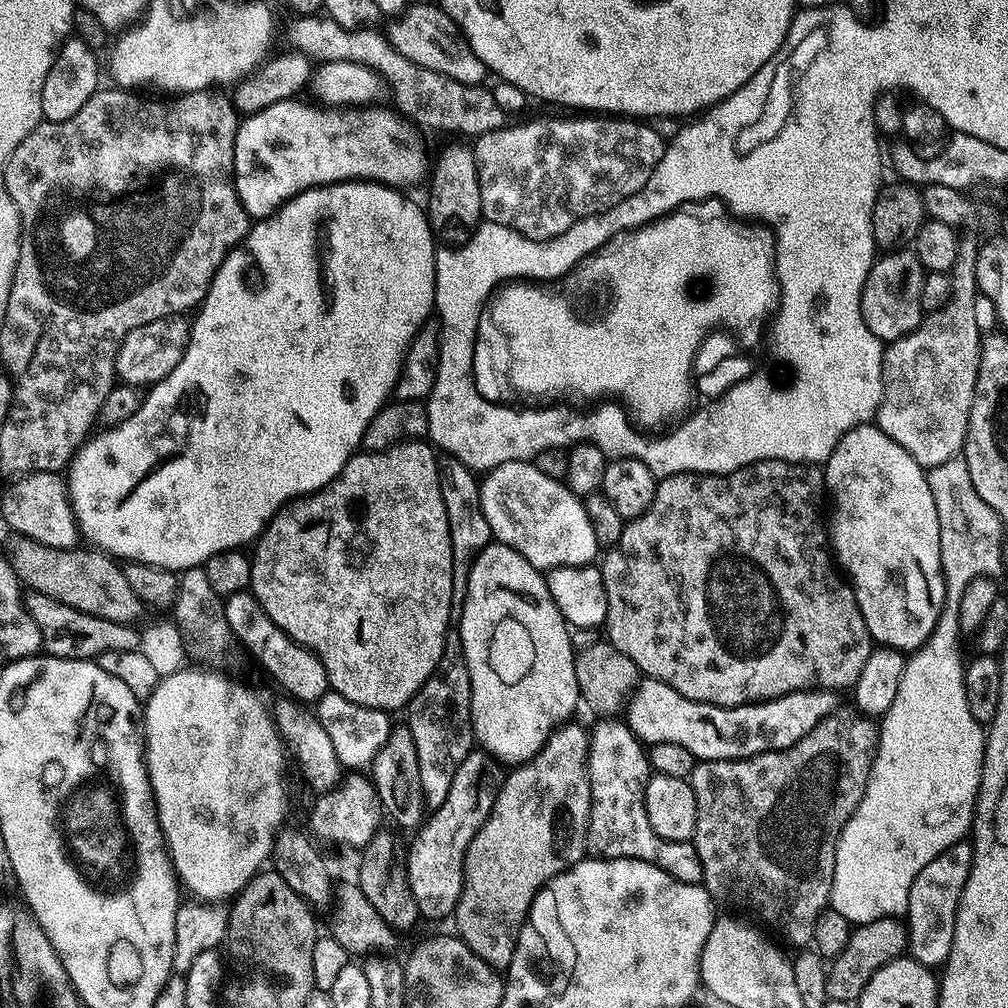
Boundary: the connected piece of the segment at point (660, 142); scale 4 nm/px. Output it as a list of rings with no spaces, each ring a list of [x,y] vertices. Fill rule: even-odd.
[[[604,114],[560,115],[564,116],[548,116],[545,120],[528,120],[525,124],[512,122],[503,128],[495,128],[492,132],[475,137],[474,151],[476,154],[476,165],[478,166],[478,186],[482,194],[482,216],[487,223],[506,226],[510,230],[522,234],[528,240],[553,240],[555,236],[566,234],[566,230],[570,230],[570,226],[574,226],[580,220],[597,216],[614,206],[618,206],[618,202],[638,194],[646,186],[650,174],[654,174],[654,166],[658,166],[658,162],[662,158],[666,147],[665,137],[660,137],[648,125],[651,123],[641,122],[636,118],[609,118]]]

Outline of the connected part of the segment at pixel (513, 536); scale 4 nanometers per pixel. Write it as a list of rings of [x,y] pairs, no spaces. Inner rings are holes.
[[[531,461],[504,462],[501,466],[489,469],[481,479],[480,497],[483,514],[490,523],[493,539],[497,543],[518,550],[535,568],[547,572],[551,568],[561,568],[566,565],[592,564],[597,559],[600,545],[594,537],[594,530],[583,501],[573,494],[562,480],[546,476]]]

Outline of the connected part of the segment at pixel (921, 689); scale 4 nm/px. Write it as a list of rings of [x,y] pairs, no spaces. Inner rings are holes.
[[[963,458],[942,462],[927,469],[927,473],[930,494],[934,494],[934,510],[938,510],[940,557],[944,567],[944,609],[928,641],[905,659],[898,694],[894,694],[890,710],[884,712],[878,724],[878,739],[866,794],[862,794],[858,810],[854,810],[836,843],[830,907],[853,926],[874,922],[883,916],[900,918],[907,913],[914,878],[918,878],[922,869],[934,862],[942,850],[969,835],[982,778],[986,732],[974,714],[970,714],[970,702],[966,702],[966,656],[960,653],[962,637],[958,626],[958,602],[962,602],[962,594],[966,594],[966,586],[970,586],[970,582],[984,577],[999,577],[1004,568],[1006,524],[998,514],[994,514],[994,510],[990,510],[990,506],[986,506],[986,502],[982,502],[982,498],[978,498],[978,490],[974,490],[974,482],[970,482],[970,470],[966,470]]]

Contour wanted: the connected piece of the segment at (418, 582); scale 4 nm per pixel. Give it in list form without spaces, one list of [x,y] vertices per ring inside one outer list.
[[[409,440],[395,444],[384,452],[357,451],[325,488],[319,488],[314,493],[285,504],[276,513],[275,518],[265,526],[251,549],[253,552],[250,552],[252,595],[256,597],[262,610],[266,610],[270,618],[274,618],[274,622],[289,638],[318,657],[328,675],[329,689],[350,698],[350,702],[358,702],[358,706],[377,708],[389,714],[395,713],[395,708],[407,709],[408,703],[420,692],[420,687],[440,667],[446,634],[450,627],[450,594],[452,593],[450,522],[446,518],[446,502],[442,502],[441,461],[436,460],[436,456],[438,457],[437,449],[424,440]]]

